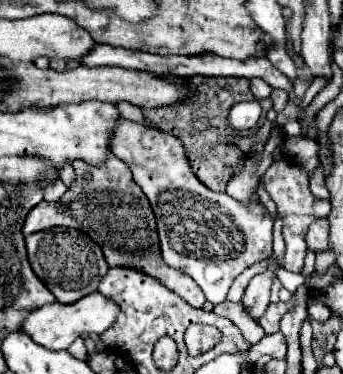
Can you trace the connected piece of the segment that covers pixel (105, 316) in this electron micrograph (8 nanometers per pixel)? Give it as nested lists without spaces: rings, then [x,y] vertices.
[[[98,291],[78,299],[76,303],[70,305],[62,305],[62,303],[50,303],[44,305],[36,311],[32,311],[32,315],[28,315],[28,319],[22,323],[22,331],[28,333],[38,345],[48,347],[48,349],[68,349],[70,343],[84,333],[104,333],[108,327],[112,327],[112,323],[116,321],[116,315],[120,313],[120,307],[116,307],[116,303],[112,303],[112,299],[100,295]]]

